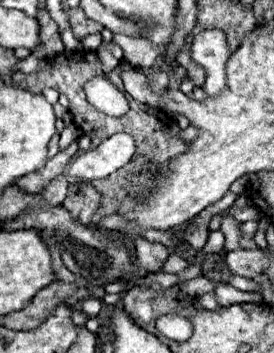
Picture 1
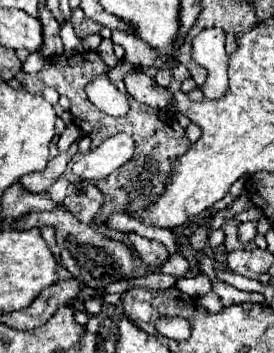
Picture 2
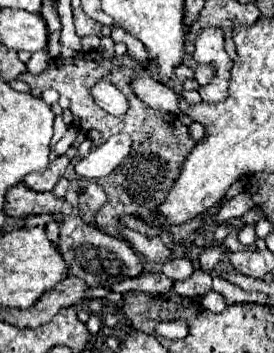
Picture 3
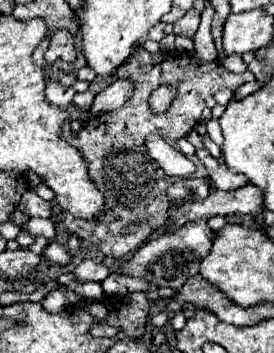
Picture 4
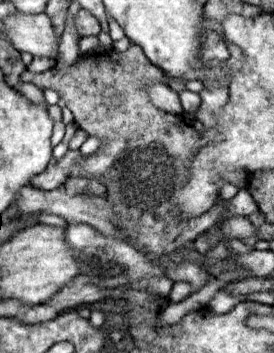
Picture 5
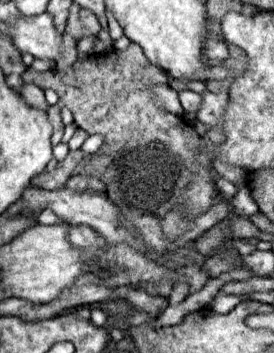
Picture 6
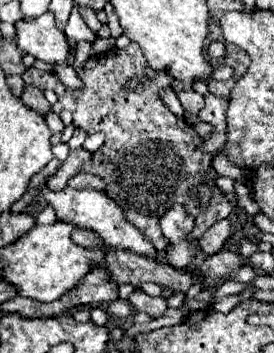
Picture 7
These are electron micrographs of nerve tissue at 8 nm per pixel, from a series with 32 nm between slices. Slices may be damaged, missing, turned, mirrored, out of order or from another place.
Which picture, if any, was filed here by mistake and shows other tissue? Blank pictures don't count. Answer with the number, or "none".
none

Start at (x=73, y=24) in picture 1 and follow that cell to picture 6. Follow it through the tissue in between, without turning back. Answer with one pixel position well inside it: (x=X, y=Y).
(x=91, y=25)

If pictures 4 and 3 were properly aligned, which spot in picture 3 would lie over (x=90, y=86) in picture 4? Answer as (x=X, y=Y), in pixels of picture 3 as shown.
(x=183, y=86)

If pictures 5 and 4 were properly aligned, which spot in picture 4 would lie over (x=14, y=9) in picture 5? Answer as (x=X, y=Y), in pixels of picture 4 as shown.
(x=259, y=9)

